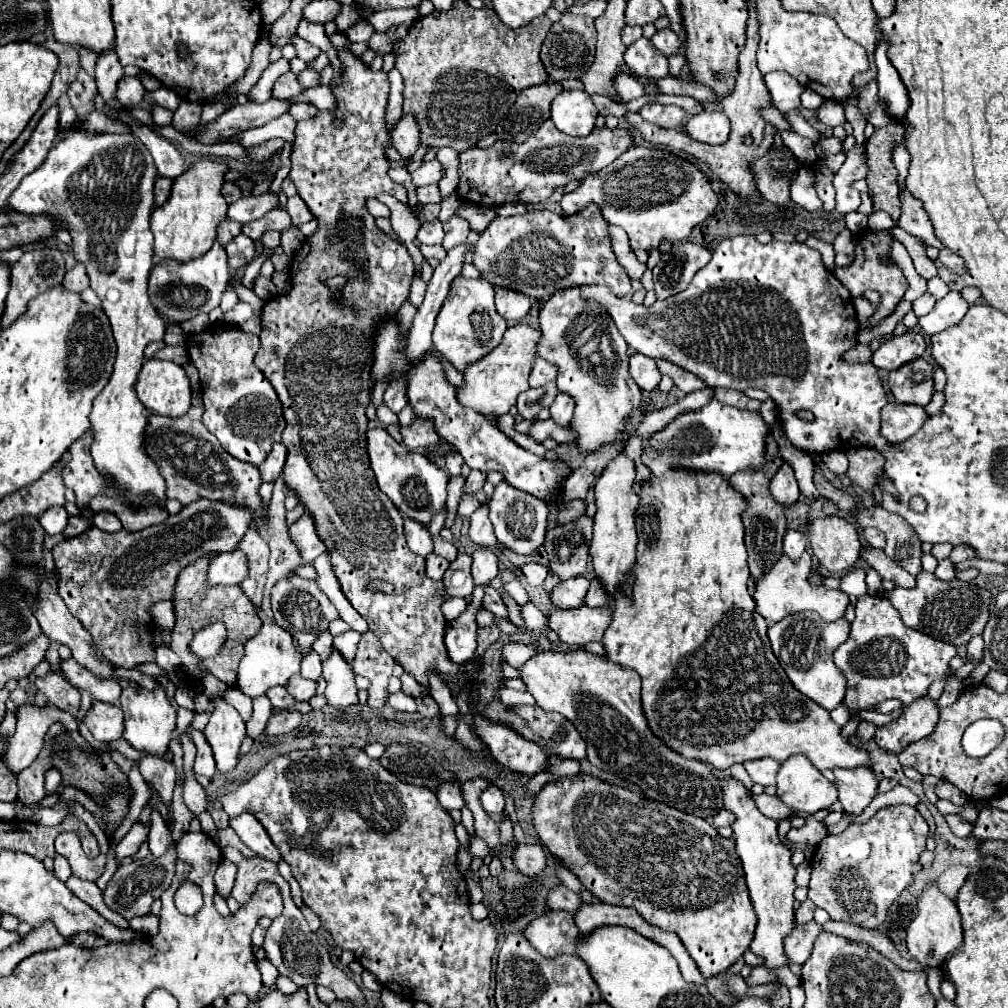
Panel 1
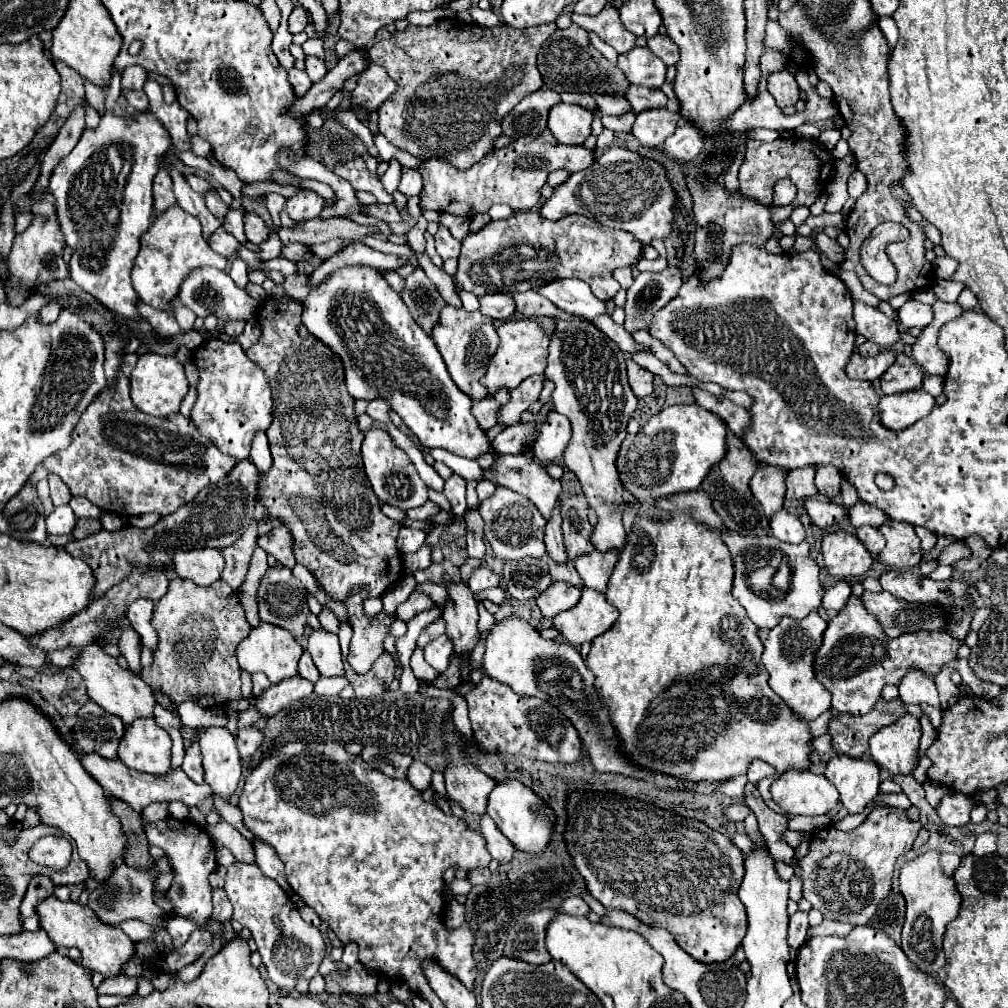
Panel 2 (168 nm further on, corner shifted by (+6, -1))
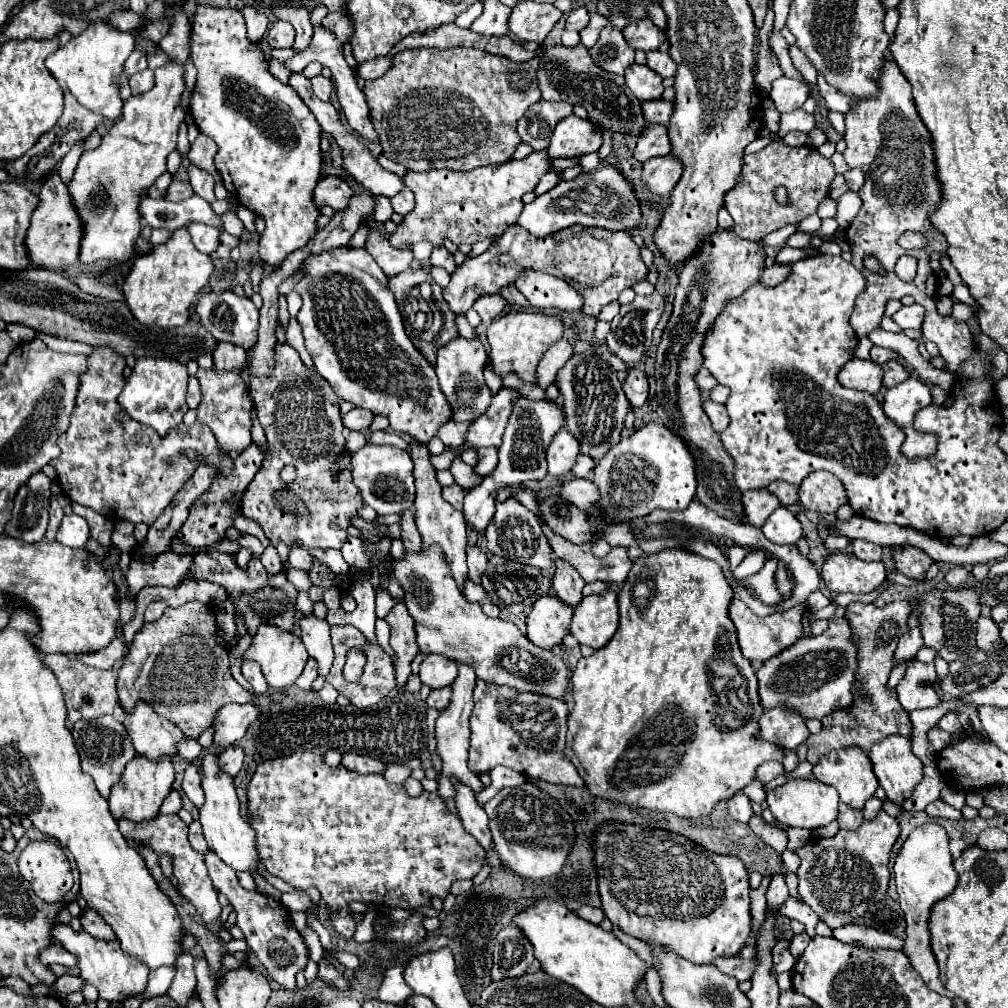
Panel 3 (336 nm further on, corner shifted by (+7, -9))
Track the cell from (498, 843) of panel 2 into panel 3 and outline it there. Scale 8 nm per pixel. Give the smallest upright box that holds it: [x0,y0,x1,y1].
[450,778,494,850]

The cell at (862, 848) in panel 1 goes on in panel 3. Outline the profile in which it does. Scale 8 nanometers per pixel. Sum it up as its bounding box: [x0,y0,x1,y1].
[794,810,900,928]

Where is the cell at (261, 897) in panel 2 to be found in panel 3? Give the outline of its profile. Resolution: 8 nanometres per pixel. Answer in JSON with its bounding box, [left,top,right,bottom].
[204,850,308,990]

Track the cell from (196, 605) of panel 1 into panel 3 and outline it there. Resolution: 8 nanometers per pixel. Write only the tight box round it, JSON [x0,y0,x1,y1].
[118,602,252,738]

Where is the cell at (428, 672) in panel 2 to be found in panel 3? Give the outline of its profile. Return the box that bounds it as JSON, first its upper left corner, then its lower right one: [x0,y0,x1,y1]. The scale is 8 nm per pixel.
[386,602,418,692]

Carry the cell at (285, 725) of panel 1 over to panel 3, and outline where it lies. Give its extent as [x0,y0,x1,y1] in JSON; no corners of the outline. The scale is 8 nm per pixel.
[218,746,244,776]

